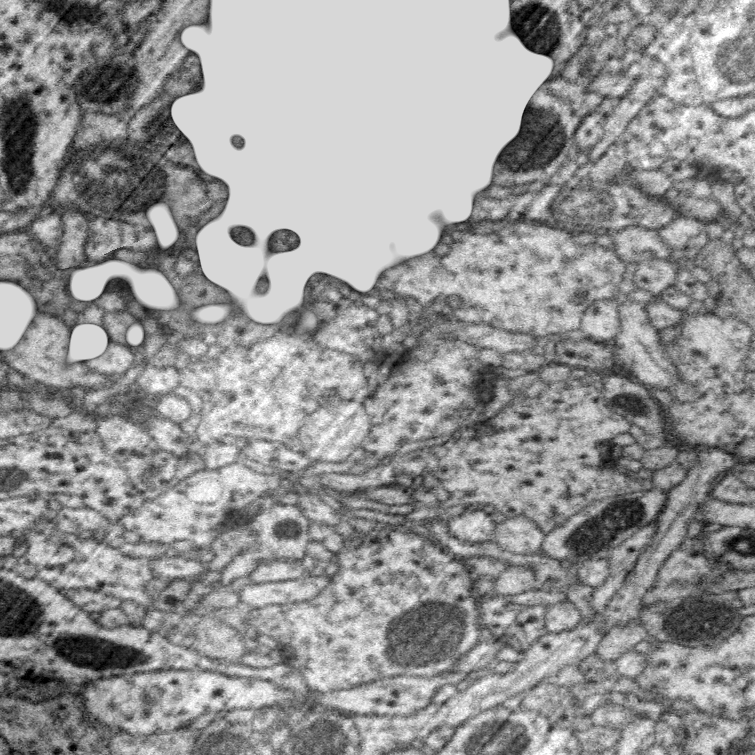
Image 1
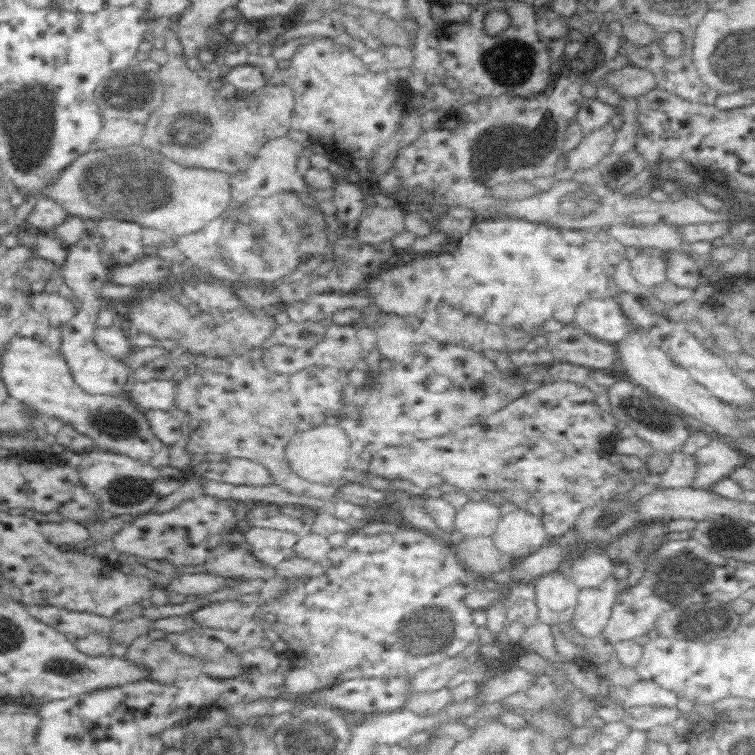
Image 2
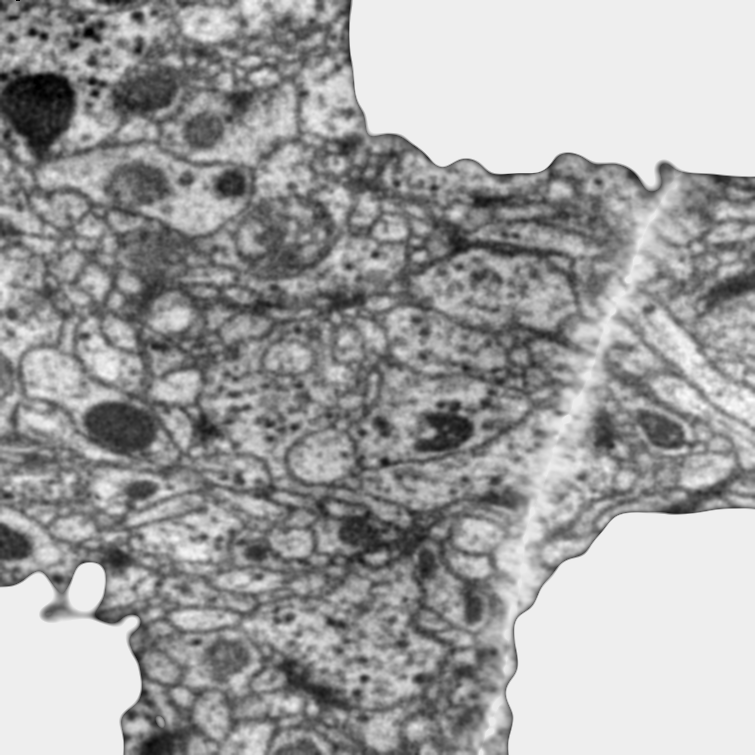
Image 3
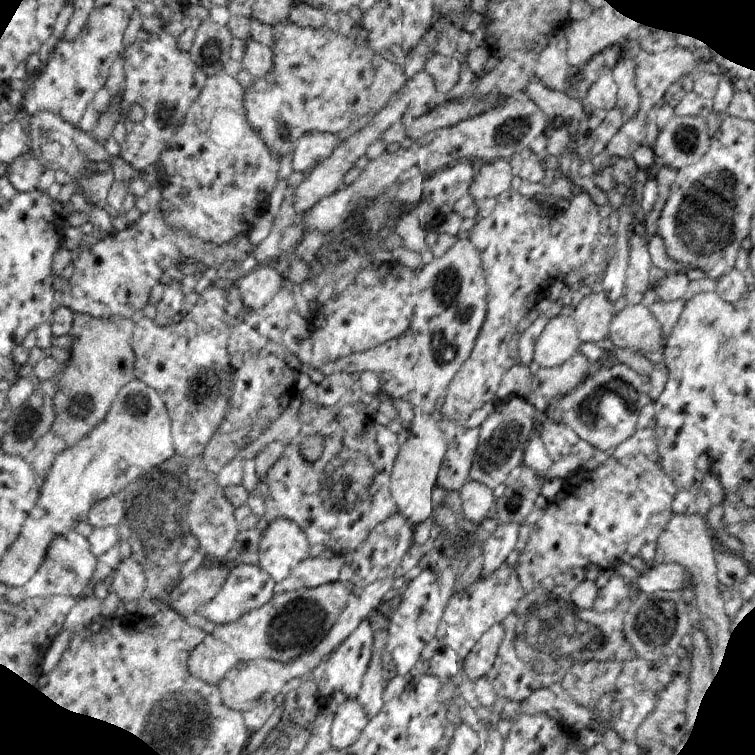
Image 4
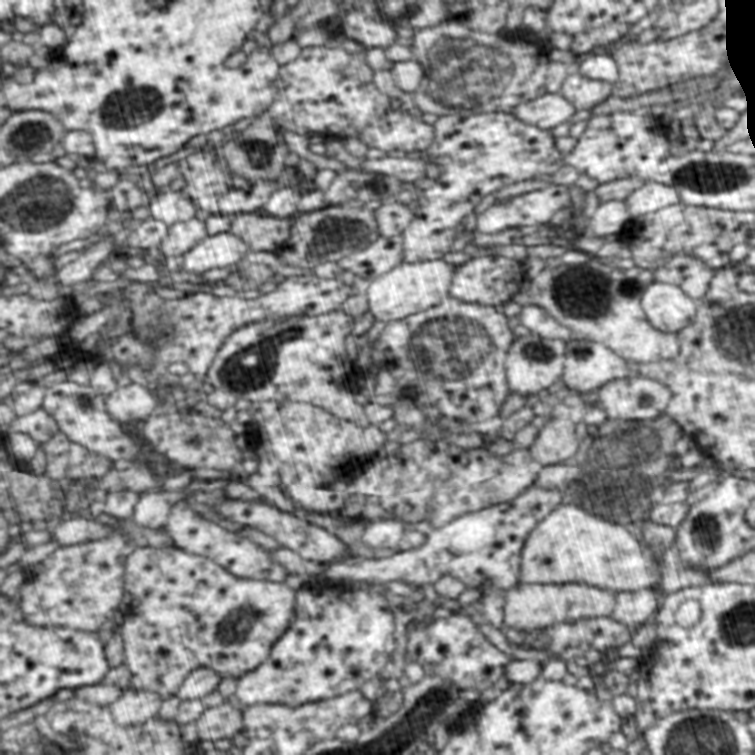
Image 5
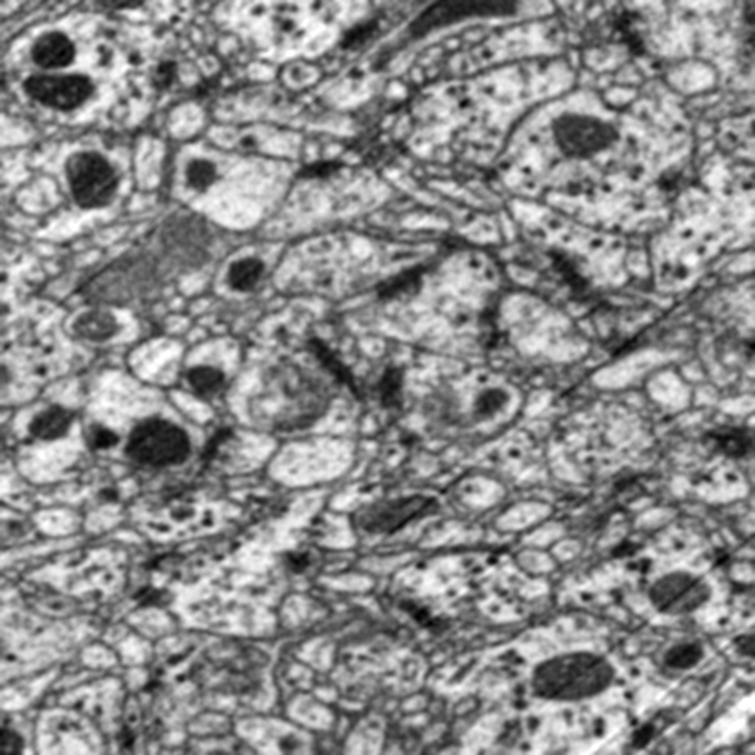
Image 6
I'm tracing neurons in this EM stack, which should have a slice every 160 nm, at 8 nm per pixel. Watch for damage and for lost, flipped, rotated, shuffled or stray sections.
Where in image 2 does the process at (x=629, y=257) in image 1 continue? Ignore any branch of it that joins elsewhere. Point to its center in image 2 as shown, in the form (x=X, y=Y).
(x=659, y=237)

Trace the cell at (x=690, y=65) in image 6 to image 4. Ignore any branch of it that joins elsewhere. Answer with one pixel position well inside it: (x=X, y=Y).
(x=273, y=5)

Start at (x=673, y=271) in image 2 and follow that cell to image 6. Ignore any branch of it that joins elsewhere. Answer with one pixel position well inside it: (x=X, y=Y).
(x=610, y=168)

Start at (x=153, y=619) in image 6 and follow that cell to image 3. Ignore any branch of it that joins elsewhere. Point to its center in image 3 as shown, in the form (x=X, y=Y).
(x=185, y=618)

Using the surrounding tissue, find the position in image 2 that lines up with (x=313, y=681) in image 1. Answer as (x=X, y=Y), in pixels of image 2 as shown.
(x=306, y=678)

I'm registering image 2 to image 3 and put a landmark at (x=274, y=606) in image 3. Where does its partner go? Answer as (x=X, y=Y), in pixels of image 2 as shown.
(x=284, y=586)

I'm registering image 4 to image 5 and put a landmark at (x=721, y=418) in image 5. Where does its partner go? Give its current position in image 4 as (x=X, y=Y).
(x=128, y=654)

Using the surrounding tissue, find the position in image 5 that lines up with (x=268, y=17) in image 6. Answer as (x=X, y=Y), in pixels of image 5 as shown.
(x=550, y=722)

